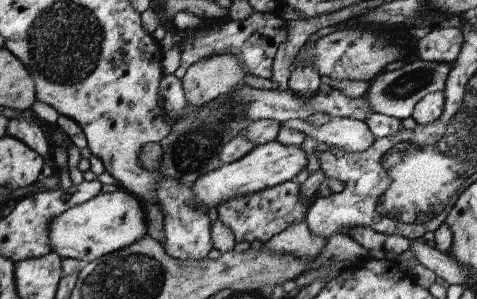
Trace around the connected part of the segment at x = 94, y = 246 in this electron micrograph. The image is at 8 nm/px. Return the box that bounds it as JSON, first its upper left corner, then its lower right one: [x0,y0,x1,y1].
[48,187,147,265]

